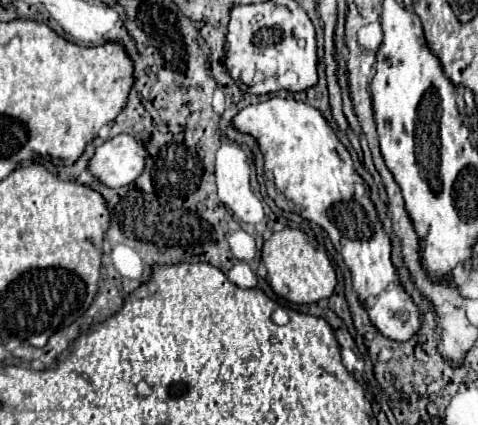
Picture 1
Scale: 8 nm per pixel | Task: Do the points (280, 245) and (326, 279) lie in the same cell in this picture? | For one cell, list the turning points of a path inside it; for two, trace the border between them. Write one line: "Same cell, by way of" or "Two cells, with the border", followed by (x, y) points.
Same cell, by way of (291, 246), (295, 257), (304, 261)

